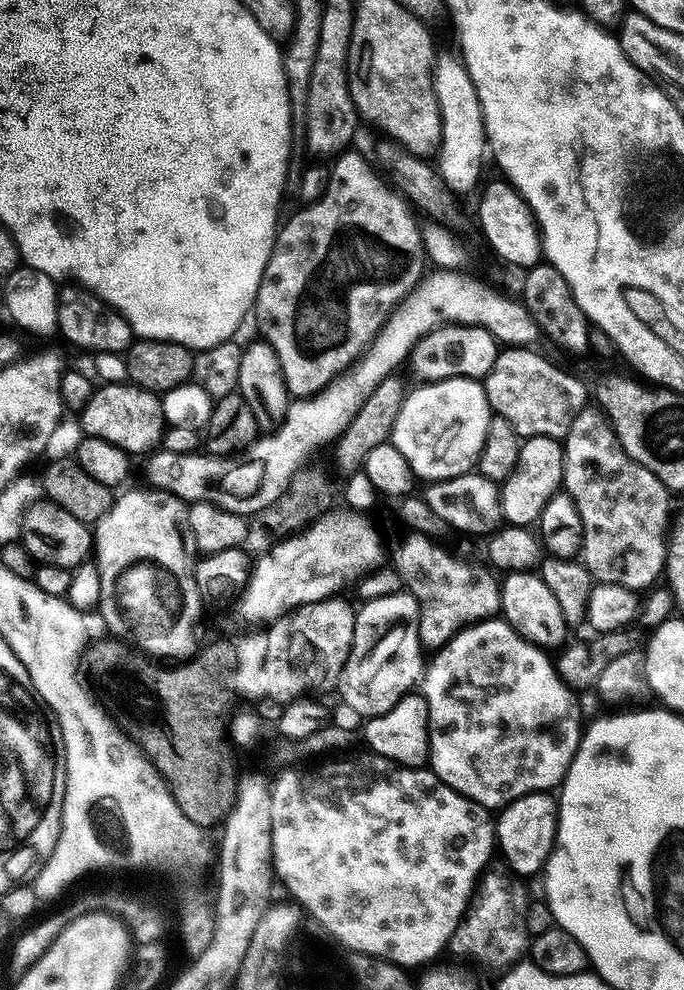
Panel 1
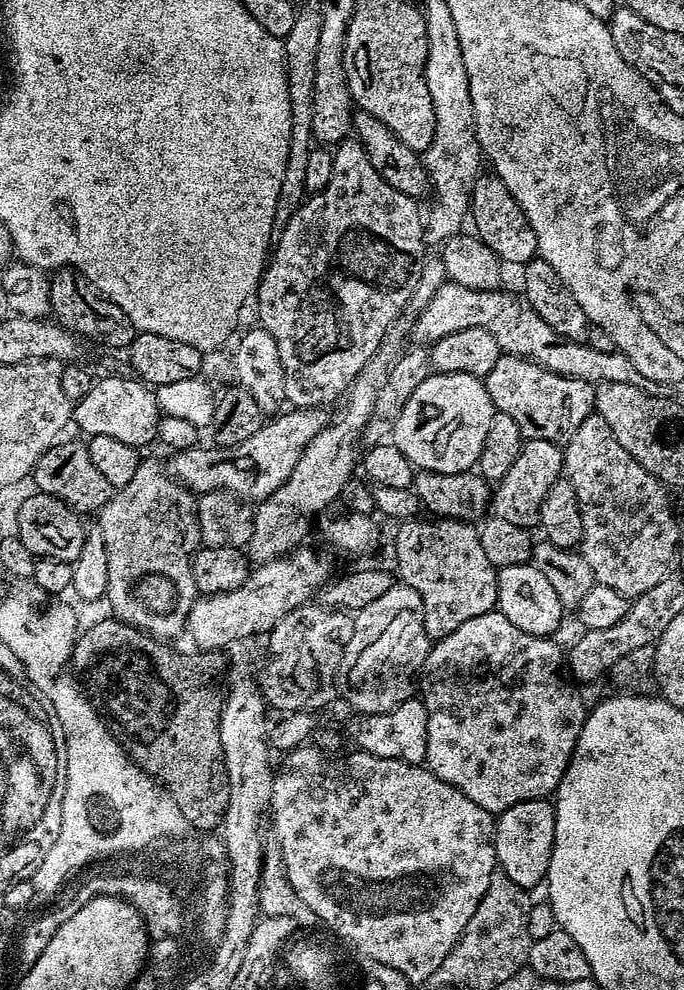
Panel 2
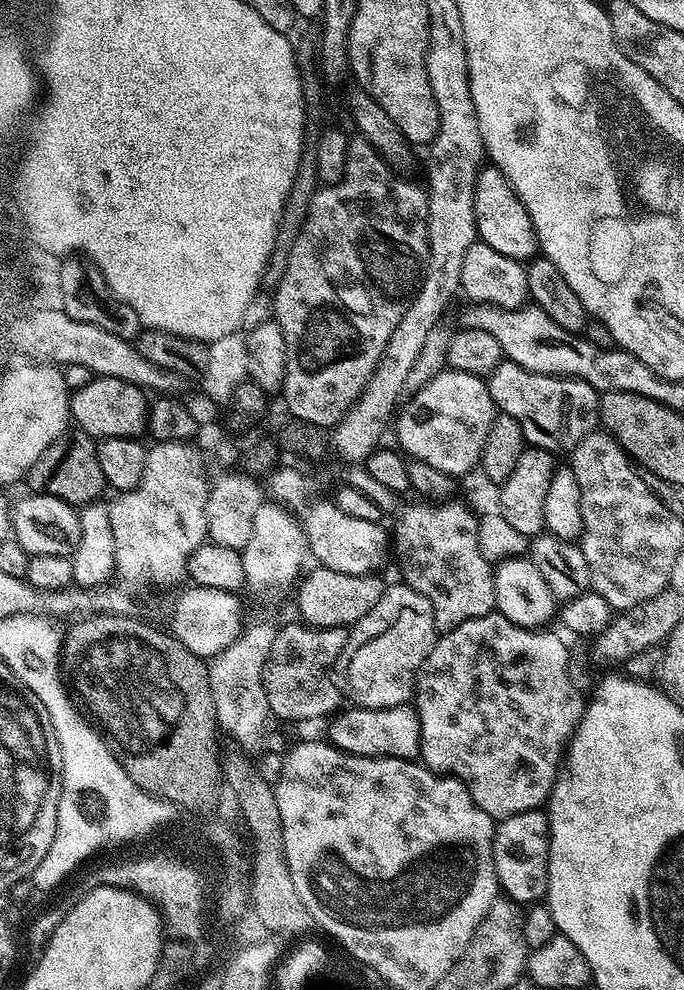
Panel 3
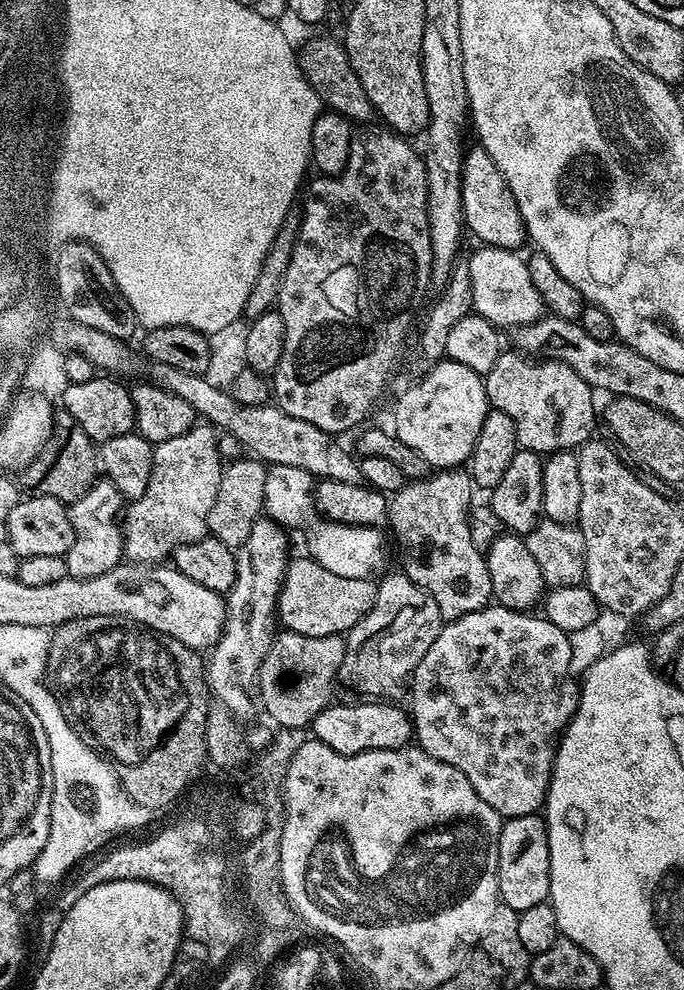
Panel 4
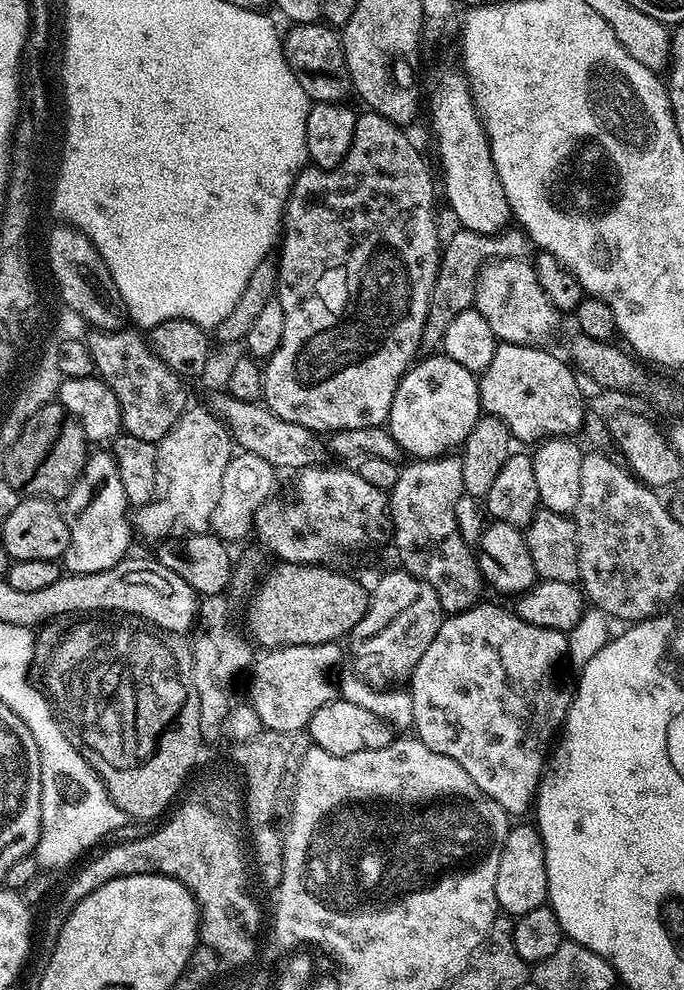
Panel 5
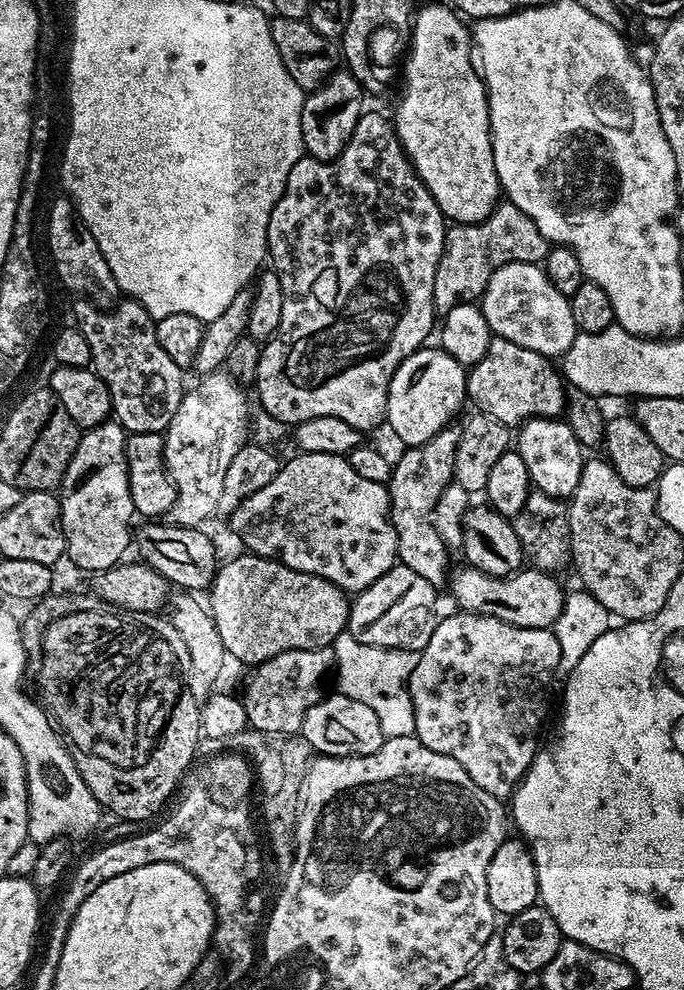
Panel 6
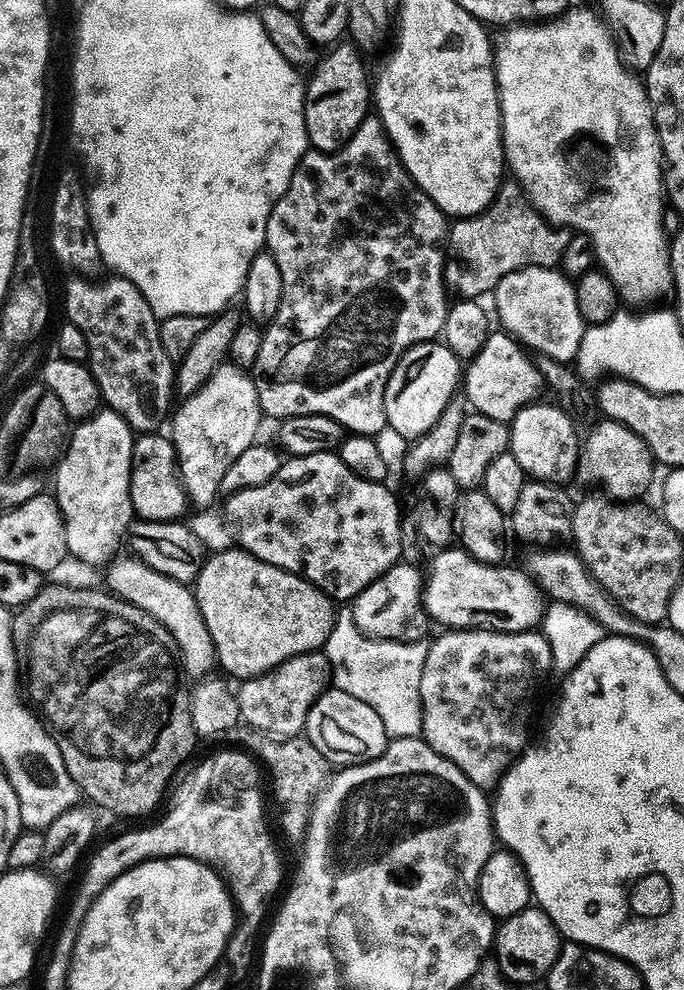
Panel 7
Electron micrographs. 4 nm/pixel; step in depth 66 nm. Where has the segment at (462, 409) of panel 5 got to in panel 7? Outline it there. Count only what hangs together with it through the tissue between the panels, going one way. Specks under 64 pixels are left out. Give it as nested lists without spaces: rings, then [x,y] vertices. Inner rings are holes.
[[[439,339],[427,340],[425,344],[415,344],[414,347],[408,348],[399,362],[394,366],[390,378],[386,382],[384,391],[384,409],[388,419],[387,427],[393,428],[400,436],[405,436],[405,441],[411,442],[416,437],[426,434],[434,422],[446,410],[446,406],[457,395],[458,389],[462,384],[462,361],[448,349]]]

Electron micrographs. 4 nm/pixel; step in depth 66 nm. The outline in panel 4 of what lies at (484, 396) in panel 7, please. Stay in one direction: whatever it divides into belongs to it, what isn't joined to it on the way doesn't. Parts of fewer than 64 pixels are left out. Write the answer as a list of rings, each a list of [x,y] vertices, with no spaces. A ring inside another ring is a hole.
[[[519,350],[511,351],[501,351],[498,362],[494,362],[494,366],[484,376],[484,389],[492,408],[502,410],[502,414],[510,414],[510,418],[514,418],[517,445],[531,452],[551,454],[579,449],[581,444],[593,439],[596,420],[598,424],[598,404],[596,408],[597,397],[592,387],[578,378],[578,374],[574,374],[574,370],[570,370],[570,366],[561,360],[533,358]]]

